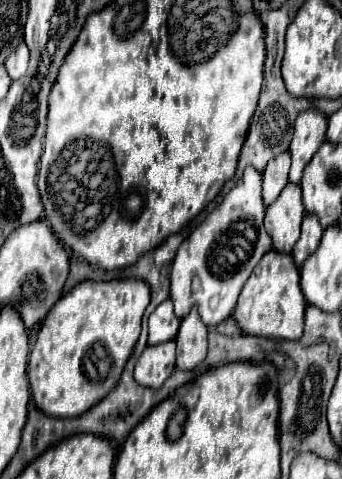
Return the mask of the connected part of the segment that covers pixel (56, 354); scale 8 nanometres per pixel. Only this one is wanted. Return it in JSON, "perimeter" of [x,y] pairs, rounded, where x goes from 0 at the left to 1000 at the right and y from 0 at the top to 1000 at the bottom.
{"perimeter":[[[404,580],[275,589],[246,585],[222,593],[199,614],[187,614],[158,647],[129,664],[111,710],[88,735],[82,752],[82,793],[105,848],[158,873],[216,873],[292,839],[345,797],[368,752],[380,747],[392,718],[409,701],[415,656],[439,635],[439,597]]]}

